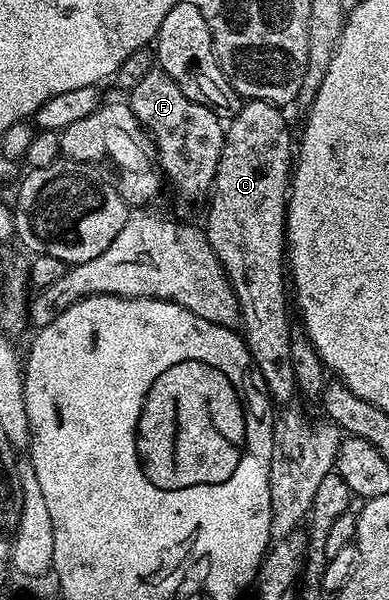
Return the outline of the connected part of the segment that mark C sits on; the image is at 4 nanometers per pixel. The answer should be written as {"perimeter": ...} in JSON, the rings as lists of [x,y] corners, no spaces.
{"perimeter":[[[248,100],[241,105],[239,112],[231,115],[226,126],[216,178],[210,191],[212,207],[208,210],[206,233],[210,248],[214,248],[236,293],[240,305],[240,322],[244,326],[242,337],[266,384],[268,396],[273,403],[288,404],[298,394],[294,364],[290,360],[292,322],[288,318],[290,298],[286,293],[286,207],[290,175],[294,169],[294,134],[288,131],[288,122],[280,110],[283,109],[279,105],[270,102]]]}

